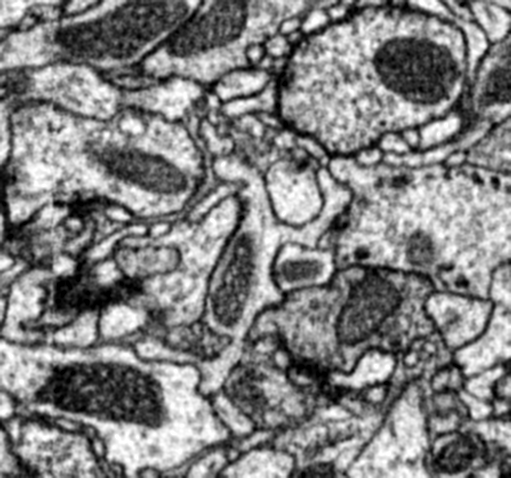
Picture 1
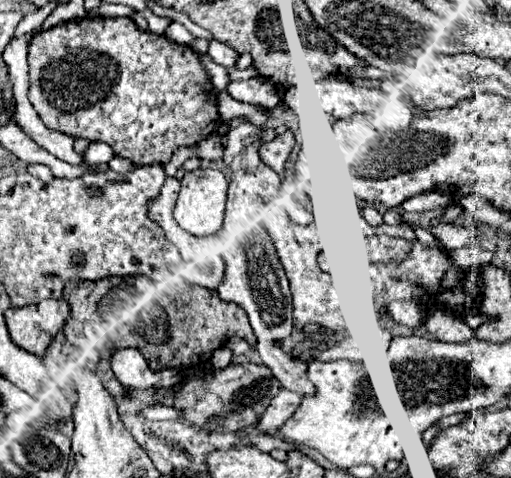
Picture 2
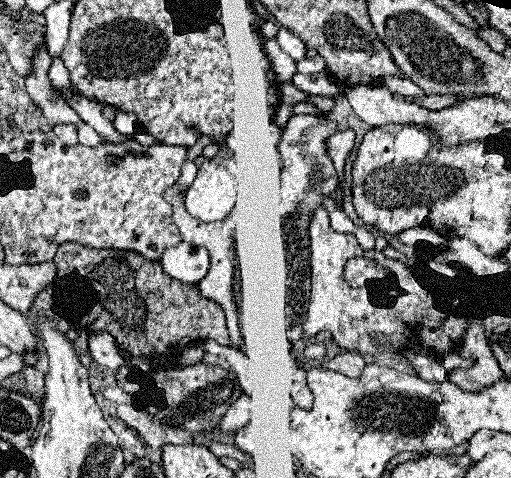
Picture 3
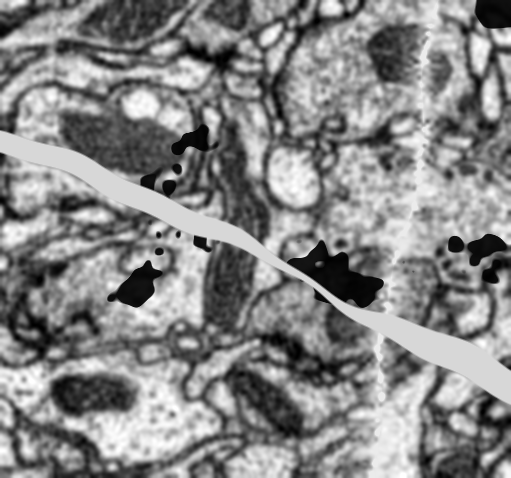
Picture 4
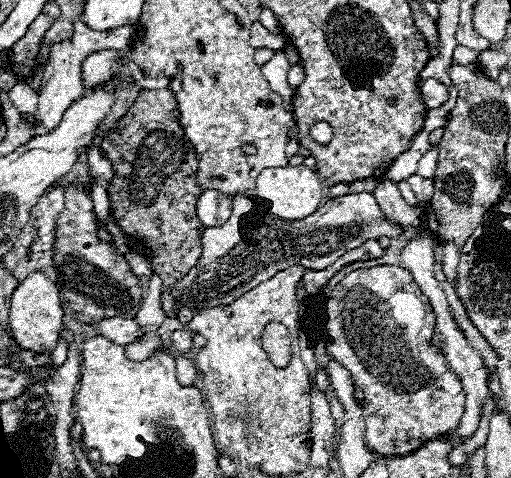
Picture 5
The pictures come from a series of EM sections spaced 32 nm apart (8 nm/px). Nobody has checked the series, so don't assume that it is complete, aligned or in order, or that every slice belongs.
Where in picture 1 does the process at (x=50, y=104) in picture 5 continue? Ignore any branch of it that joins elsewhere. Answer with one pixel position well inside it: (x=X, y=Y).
(x=503, y=337)

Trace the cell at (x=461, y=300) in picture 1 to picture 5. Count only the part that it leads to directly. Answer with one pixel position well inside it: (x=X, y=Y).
(x=97, y=68)

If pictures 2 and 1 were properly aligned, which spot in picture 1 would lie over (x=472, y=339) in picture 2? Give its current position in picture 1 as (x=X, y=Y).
(x=50, y=346)

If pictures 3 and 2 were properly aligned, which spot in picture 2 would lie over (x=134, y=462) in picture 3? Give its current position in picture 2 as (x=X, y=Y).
(x=175, y=476)

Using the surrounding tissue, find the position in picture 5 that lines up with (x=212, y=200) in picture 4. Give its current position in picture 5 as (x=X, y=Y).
(x=293, y=275)

